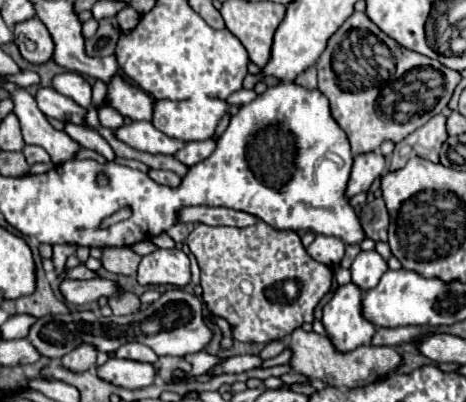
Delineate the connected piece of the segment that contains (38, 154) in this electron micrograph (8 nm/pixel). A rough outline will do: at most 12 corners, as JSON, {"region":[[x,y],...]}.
{"region":[[27,145],[23,155],[29,165],[49,163],[47,151],[37,145]]}

